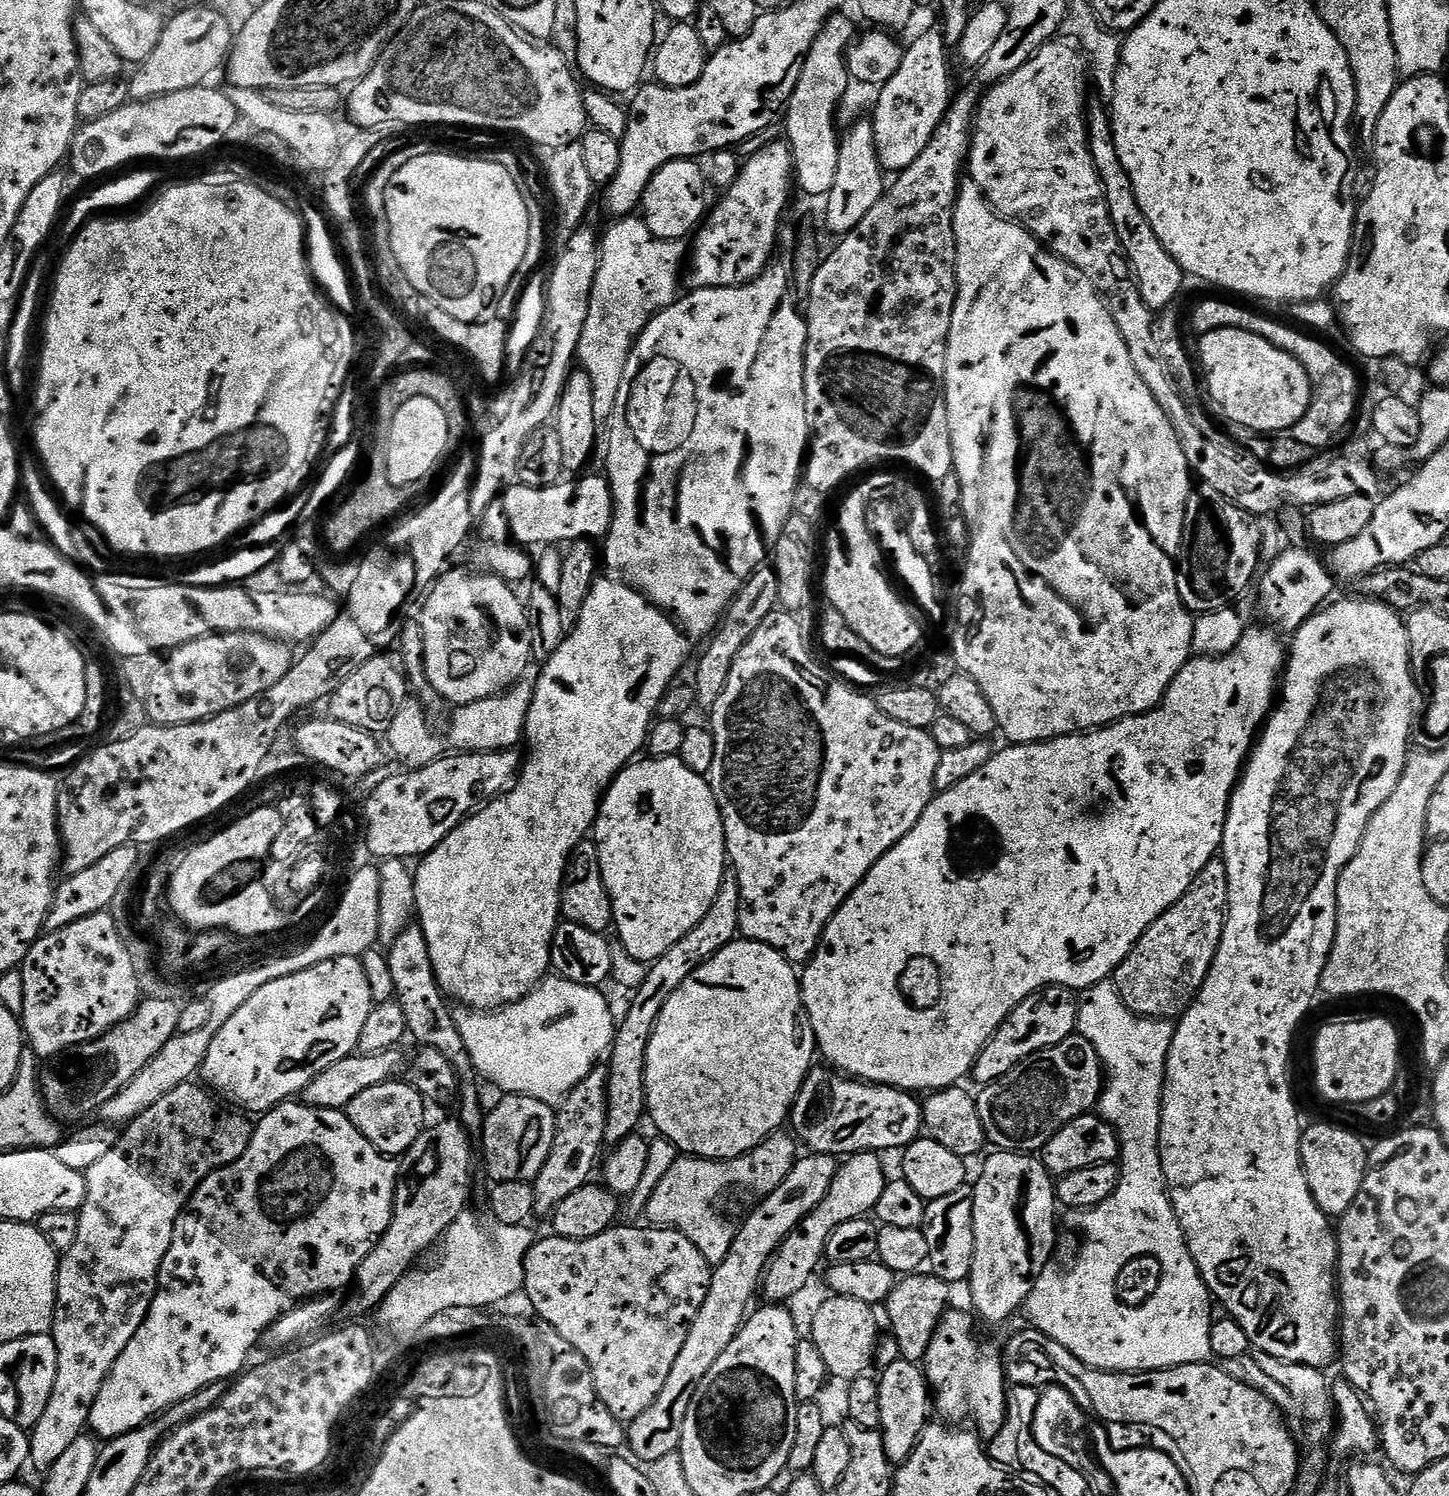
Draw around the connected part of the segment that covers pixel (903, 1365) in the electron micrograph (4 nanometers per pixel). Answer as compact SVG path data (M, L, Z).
M903 1358L881 1371L877 1384L881 1407L879 1431L883 1434L883 1446L886 1447L888 1460L894 1466L899 1466L908 1460L909 1454L916 1448L921 1434L927 1428L930 1418L930 1389L923 1369L915 1361Z

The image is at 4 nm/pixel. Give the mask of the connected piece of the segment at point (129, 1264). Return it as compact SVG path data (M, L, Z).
M196 1082L183 1084L170 1090L170 1094L166 1094L166 1098L158 1098L158 1102L154 1102L154 1106L150 1106L150 1110L143 1112L138 1119L132 1121L120 1132L114 1150L110 1150L110 1154L104 1155L97 1164L90 1166L90 1170L86 1174L88 1189L86 1190L86 1202L80 1207L78 1213L80 1218L78 1239L75 1240L74 1246L70 1246L70 1250L66 1250L58 1260L60 1269L56 1275L56 1317L52 1320L50 1333L58 1350L58 1378L54 1378L54 1394L50 1394L50 1402L46 1402L46 1410L42 1414L42 1418L38 1418L38 1422L30 1429L30 1464L31 1467L36 1467L40 1474L47 1473L48 1469L54 1466L54 1462L58 1462L62 1453L73 1444L74 1438L85 1435L90 1410L94 1406L94 1398L98 1398L98 1390L102 1390L102 1382L106 1382L114 1362L118 1362L118 1354L122 1354L122 1350L126 1350L130 1338L134 1338L134 1334L138 1334L138 1326L142 1326L142 1322L148 1316L152 1299L156 1296L156 1288L160 1285L160 1267L166 1258L166 1250L170 1250L172 1245L176 1219L180 1217L180 1213L188 1205L192 1195L196 1193L197 1186L212 1172L218 1171L219 1168L225 1168L227 1164L232 1164L238 1158L242 1158L246 1146L250 1146L253 1121L248 1121L251 1119L243 1111L225 1106L207 1087L197 1084Z

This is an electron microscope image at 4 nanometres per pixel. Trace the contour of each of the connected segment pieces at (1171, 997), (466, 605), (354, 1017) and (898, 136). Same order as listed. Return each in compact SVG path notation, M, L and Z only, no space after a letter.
M1217 858L1208 863L1205 868L1194 878L1190 890L1166 910L1155 922L1138 938L1130 954L1117 966L1114 973L1114 983L1122 1002L1134 1014L1147 1016L1149 1020L1175 1021L1183 1016L1184 1012L1192 1005L1200 993L1202 982L1206 982L1206 974L1216 957L1216 951L1222 938L1224 917L1228 911L1228 875L1226 862Z
M460 568L445 571L425 595L429 596L424 600L424 609L418 613L425 636L425 673L441 700L452 703L452 706L478 702L508 691L512 685L525 679L527 672L524 671L534 660L528 613L518 606L513 585L491 574L479 575L471 576Z
M339 956L336 960L327 960L321 964L315 964L301 972L290 974L286 978L266 982L266 986L262 986L262 990L258 990L258 994L254 994L254 998L250 998L250 1002L244 1003L239 1010L234 1010L234 1018L230 1018L230 1022L226 1022L226 1026L222 1026L222 1030L218 1030L218 1034L214 1034L214 1042L210 1042L210 1050L206 1050L206 1058L202 1069L202 1077L204 1076L205 1080L203 1080L203 1083L217 1097L223 1098L225 1101L233 1100L233 1102L228 1102L231 1102L237 1109L243 1110L245 1113L263 1114L269 1112L276 1105L299 1097L303 1093L304 1087L318 1074L322 1074L322 1070L326 1070L326 1066L334 1066L334 1062L351 1056L357 1051L356 1043L362 1034L362 1026L366 1026L366 1018L370 1015L372 1005L370 982L366 982L366 974L362 970L360 960L355 956Z
M943 31L924 32L912 45L909 43L905 47L902 66L898 66L894 78L879 85L880 97L870 119L878 162L885 173L899 174L914 166L914 162L922 158L922 150L930 146L934 130L938 130L942 118L948 113L954 95L952 76L948 73L948 55L950 49L944 41Z

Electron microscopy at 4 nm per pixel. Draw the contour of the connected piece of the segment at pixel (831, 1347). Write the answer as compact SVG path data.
M835 1294L829 1297L829 1300L824 1300L817 1306L816 1313L812 1316L810 1339L822 1353L822 1362L826 1362L829 1377L836 1379L837 1376L841 1382L847 1382L865 1375L873 1367L878 1329L871 1304L858 1302L858 1298Z

